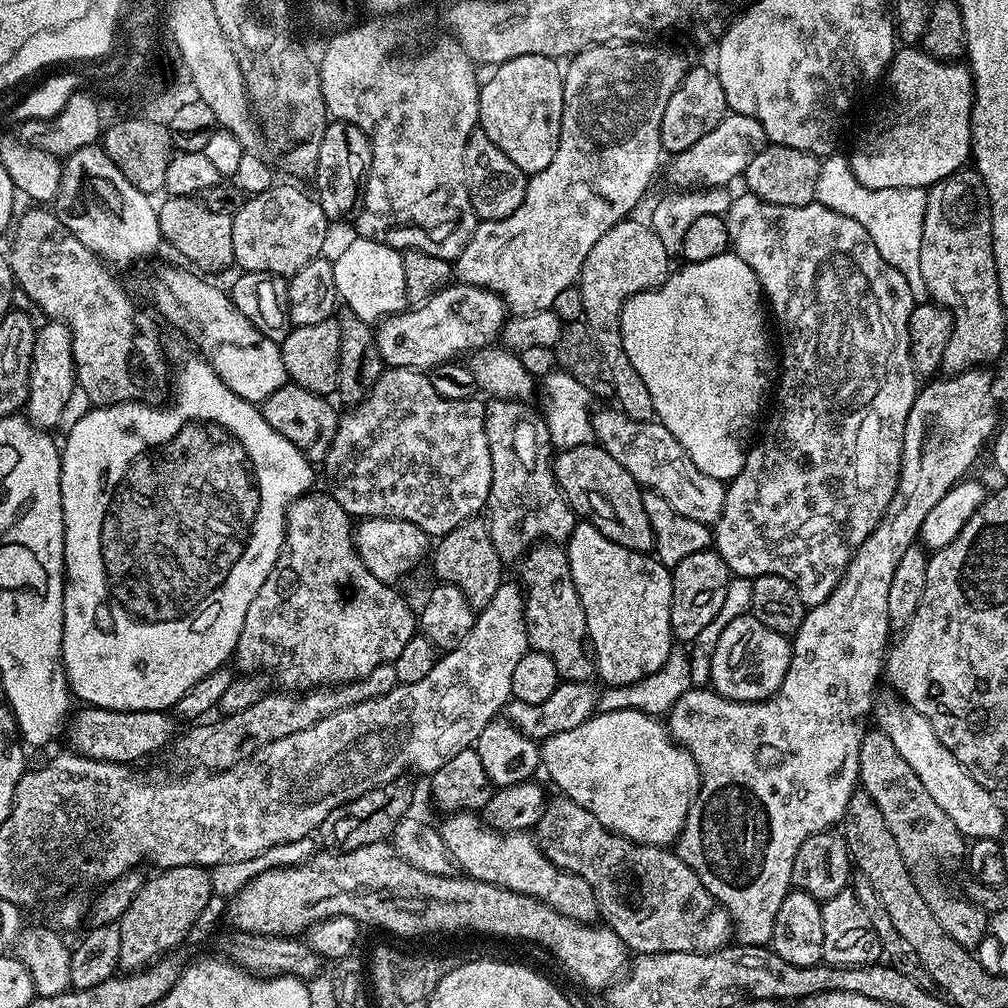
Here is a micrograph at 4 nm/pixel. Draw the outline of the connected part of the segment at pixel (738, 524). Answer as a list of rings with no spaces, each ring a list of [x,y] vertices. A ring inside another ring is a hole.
[[[737,195],[733,199],[726,213],[728,243],[731,251],[754,270],[760,283],[761,293],[770,305],[771,315],[772,312],[776,315],[776,324],[780,327],[780,348],[784,351],[784,369],[780,372],[780,389],[776,392],[776,409],[773,410],[772,417],[768,420],[768,429],[765,430],[764,437],[757,444],[755,441],[747,449],[742,470],[733,480],[727,481],[724,509],[714,525],[714,548],[726,562],[728,571],[733,577],[755,578],[766,574],[781,576],[794,586],[794,590],[798,590],[798,598],[802,598],[804,605],[811,606],[826,602],[826,598],[830,598],[830,594],[839,586],[840,579],[844,576],[844,569],[852,561],[852,555],[856,553],[858,546],[862,546],[862,542],[866,542],[868,535],[876,529],[878,522],[884,517],[885,510],[890,506],[890,498],[894,498],[894,490],[898,486],[900,477],[900,459],[904,445],[906,418],[910,414],[910,406],[916,397],[918,382],[892,382],[892,388],[884,386],[884,390],[876,396],[872,410],[858,418],[848,420],[848,418],[842,418],[842,414],[834,410],[834,408],[838,408],[840,358],[848,358],[848,350],[856,350],[856,342],[860,342],[860,338],[864,338],[864,332],[874,330],[874,328],[866,328],[866,326],[884,326],[884,322],[888,320],[882,312],[880,300],[878,300],[874,286],[872,286],[870,278],[866,276],[866,272],[892,272],[896,267],[891,262],[884,260],[882,254],[878,254],[878,246],[874,246],[874,242],[868,237],[866,230],[862,226],[858,226],[858,222],[854,222],[854,218],[838,214],[815,202],[806,206],[772,205],[754,195],[743,195]],[[846,444],[852,448],[848,462],[846,462]]]

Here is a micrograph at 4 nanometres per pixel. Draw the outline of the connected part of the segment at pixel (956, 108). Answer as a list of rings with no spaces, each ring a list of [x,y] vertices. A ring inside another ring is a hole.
[[[904,46],[889,62],[886,82],[888,97],[864,137],[850,152],[852,173],[870,190],[887,188],[929,189],[942,178],[961,171],[972,154],[972,69],[964,62],[936,60],[916,46]]]

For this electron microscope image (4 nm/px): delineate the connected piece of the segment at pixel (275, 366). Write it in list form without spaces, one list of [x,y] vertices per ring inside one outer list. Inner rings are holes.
[[[164,268],[152,280],[152,304],[170,320],[174,327],[192,344],[197,344],[199,355],[207,360],[218,378],[238,398],[260,406],[274,390],[289,383],[286,366],[277,341],[266,338],[232,305],[232,297],[216,284],[199,280],[195,271],[184,268]]]

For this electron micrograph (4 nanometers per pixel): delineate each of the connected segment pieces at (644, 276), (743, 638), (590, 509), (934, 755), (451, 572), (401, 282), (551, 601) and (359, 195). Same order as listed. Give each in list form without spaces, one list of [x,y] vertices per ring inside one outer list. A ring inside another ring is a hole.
[[[625,218],[620,220],[586,254],[586,262],[580,271],[578,287],[582,294],[584,307],[583,323],[587,324],[590,334],[600,351],[608,381],[612,384],[614,404],[619,411],[625,412],[635,420],[652,420],[655,417],[654,398],[646,390],[638,370],[630,366],[626,350],[622,346],[620,315],[622,306],[635,292],[647,292],[650,288],[659,288],[670,275],[670,255],[662,246],[661,239],[642,219]]]
[[[751,614],[734,618],[734,622],[722,630],[718,646],[714,646],[710,687],[719,696],[737,702],[754,704],[758,700],[769,700],[778,686],[782,686],[782,678],[786,678],[791,653],[789,637],[770,630]]]
[[[599,443],[559,449],[552,461],[552,473],[556,475],[560,493],[577,517],[591,522],[610,542],[618,542],[626,550],[645,554],[653,551],[652,527],[646,518],[646,506],[642,506],[644,492],[640,484]]]
[[[895,695],[888,696],[884,704],[877,703],[874,708],[874,720],[878,723],[879,731],[885,732],[894,742],[894,750],[906,758],[906,766],[918,774],[918,782],[942,806],[944,813],[955,822],[959,835],[968,836],[972,840],[994,840],[1005,835],[1004,812],[1000,809],[1000,804],[995,800],[993,793],[984,788],[966,769],[942,746],[942,742],[936,734],[930,722],[922,714],[908,707]]]
[[[473,518],[462,522],[450,534],[439,537],[430,552],[430,564],[436,571],[436,580],[445,584],[458,586],[462,594],[466,594],[466,602],[474,610],[486,607],[490,598],[494,598],[494,590],[502,583],[500,576],[506,568],[505,561],[501,560],[498,550],[494,550],[494,542],[490,538],[490,530],[483,519]]]
[[[352,238],[352,241],[341,250],[332,260],[334,266],[334,286],[336,295],[342,301],[343,307],[349,312],[358,314],[367,324],[375,325],[385,316],[392,316],[395,312],[403,312],[409,307],[406,298],[406,270],[401,249],[391,248],[388,244]]]
[[[541,542],[528,549],[523,564],[523,583],[526,585],[524,630],[528,635],[529,649],[549,656],[561,681],[591,681],[594,676],[594,660],[586,647],[586,614],[572,581],[567,551],[559,543]]]
[[[333,119],[321,140],[321,150],[314,173],[316,180],[314,196],[320,201],[329,222],[351,219],[363,208],[364,187],[368,181],[371,161],[372,147],[366,134],[362,134],[358,126],[348,124],[344,120]]]

